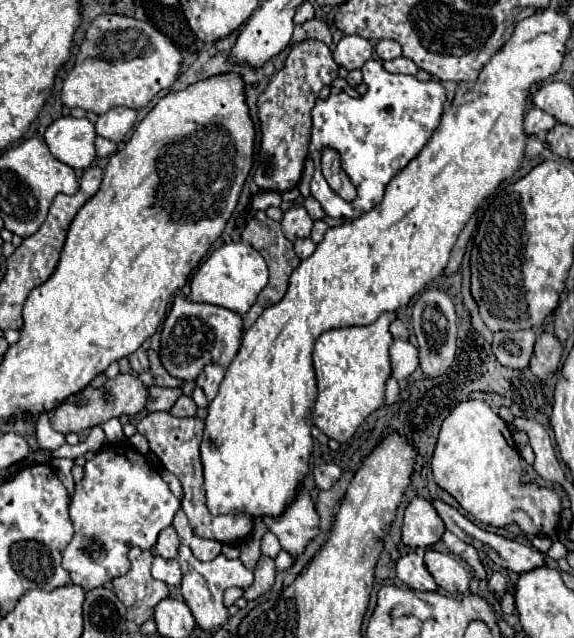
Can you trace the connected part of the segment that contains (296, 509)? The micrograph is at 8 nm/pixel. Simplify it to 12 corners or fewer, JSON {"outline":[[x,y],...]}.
{"outline":[[299,484],[281,516],[263,524],[291,556],[301,554],[319,532],[309,490]]}

